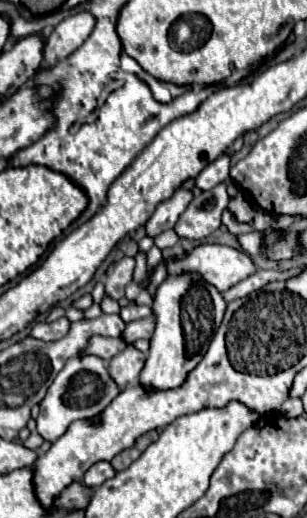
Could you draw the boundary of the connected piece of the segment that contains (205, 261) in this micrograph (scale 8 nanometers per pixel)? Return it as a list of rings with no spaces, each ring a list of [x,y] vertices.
[[[198,245],[192,251],[188,251],[184,257],[174,257],[174,259],[168,259],[168,261],[164,259],[162,263],[158,263],[154,267],[154,271],[148,277],[148,285],[146,285],[146,291],[150,293],[150,297],[156,295],[156,287],[168,277],[168,273],[180,275],[180,271],[196,271],[196,275],[200,275],[206,283],[212,283],[220,293],[224,293],[232,285],[236,285],[242,279],[246,279],[248,275],[252,275],[254,265],[244,251],[238,251],[234,247],[228,247],[228,245]]]

